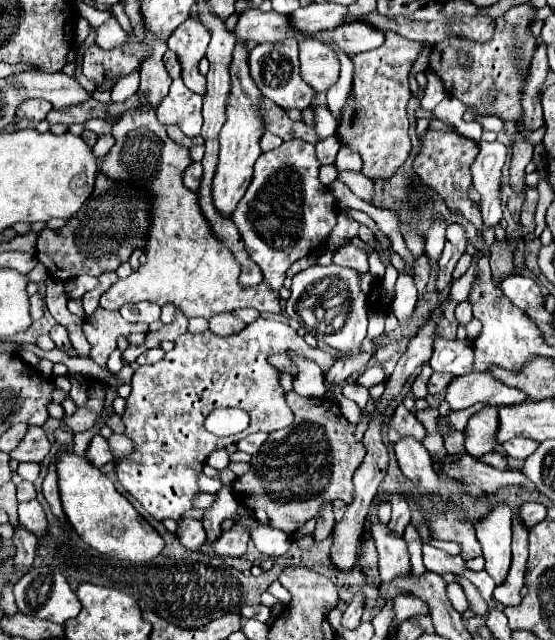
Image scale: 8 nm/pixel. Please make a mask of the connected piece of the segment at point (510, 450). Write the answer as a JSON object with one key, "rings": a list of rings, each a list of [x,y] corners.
{"rings":[[[516,437],[516,439],[510,439],[506,441],[502,447],[506,451],[508,457],[514,457],[514,459],[526,459],[530,457],[536,449],[538,449],[538,441],[534,439],[522,439],[522,437]]]}

